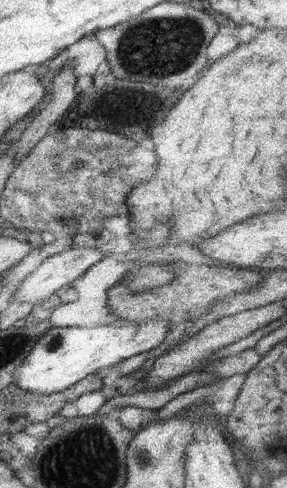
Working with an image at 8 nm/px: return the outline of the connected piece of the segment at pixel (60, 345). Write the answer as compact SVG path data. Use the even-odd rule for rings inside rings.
M154 317L146 319L138 324L138 327L132 325L122 325L110 323L107 325L98 325L95 327L54 327L50 328L48 332L44 332L40 338L36 339L30 354L22 360L22 364L18 366L14 380L12 383L18 385L20 389L24 389L26 393L42 393L50 394L66 390L66 388L80 382L84 377L97 373L106 366L115 366L122 360L127 360L130 356L137 356L138 354L154 350L164 342L164 338L170 332L170 324L162 317Z

